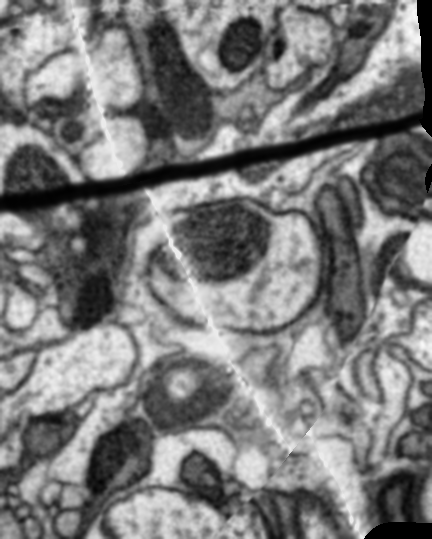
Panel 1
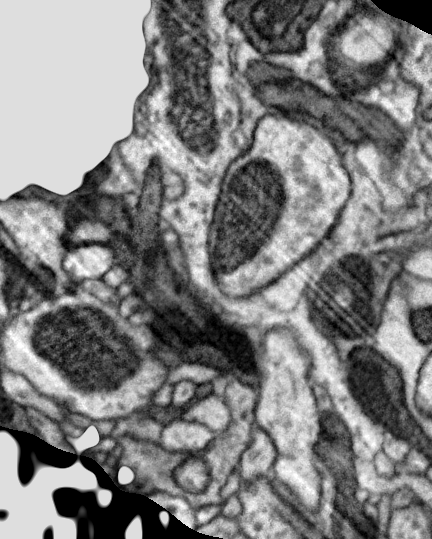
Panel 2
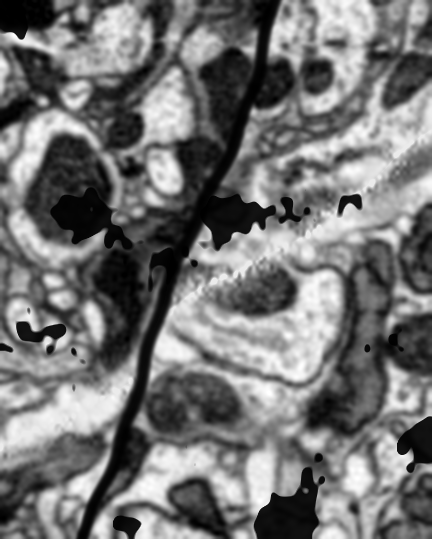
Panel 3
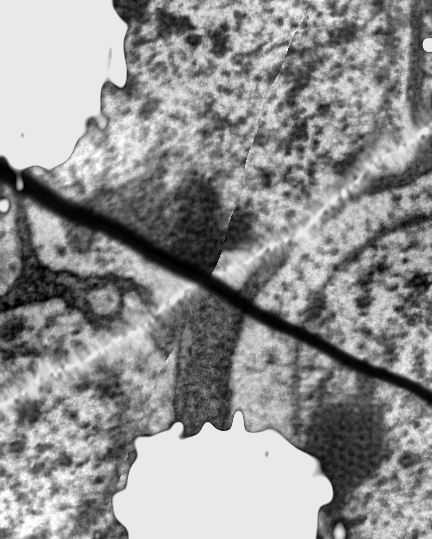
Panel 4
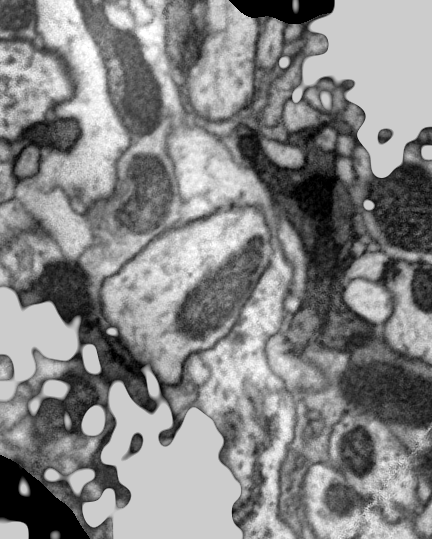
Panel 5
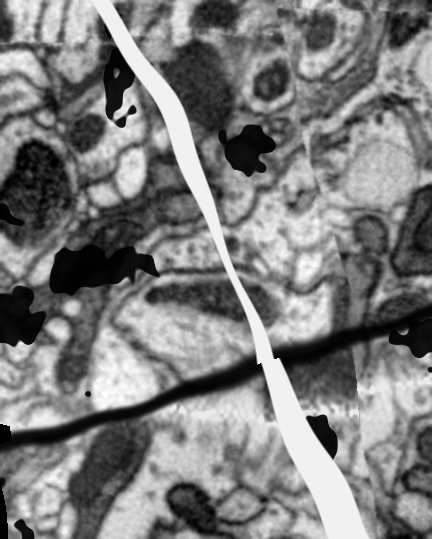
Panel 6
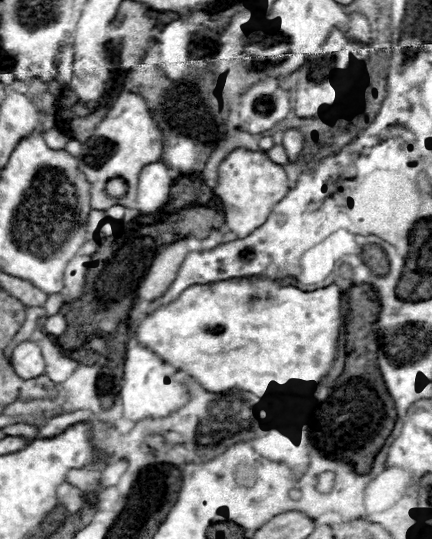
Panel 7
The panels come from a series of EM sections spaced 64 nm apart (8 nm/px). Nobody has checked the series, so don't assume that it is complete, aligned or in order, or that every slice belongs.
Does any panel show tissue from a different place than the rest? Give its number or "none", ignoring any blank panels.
4

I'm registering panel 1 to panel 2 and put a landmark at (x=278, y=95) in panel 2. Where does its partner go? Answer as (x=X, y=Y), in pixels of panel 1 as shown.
(x=329, y=217)

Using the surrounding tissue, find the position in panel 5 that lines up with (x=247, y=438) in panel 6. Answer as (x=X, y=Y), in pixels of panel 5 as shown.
(x=67, y=209)

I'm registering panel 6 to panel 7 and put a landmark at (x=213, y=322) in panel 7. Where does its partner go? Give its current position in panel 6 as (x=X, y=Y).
(x=188, y=314)

